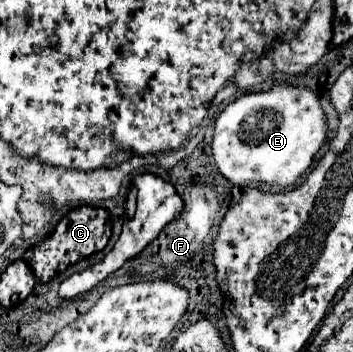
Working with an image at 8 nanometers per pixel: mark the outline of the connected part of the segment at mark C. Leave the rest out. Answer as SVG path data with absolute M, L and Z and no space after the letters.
M80 206L80 208L74 208L72 212L68 212L62 218L62 222L58 224L58 228L54 228L54 232L46 240L42 240L34 248L30 248L24 254L24 262L32 268L38 282L50 282L52 278L62 274L68 266L76 264L78 260L104 250L104 246L110 240L110 234L112 234L110 214L104 208Z

